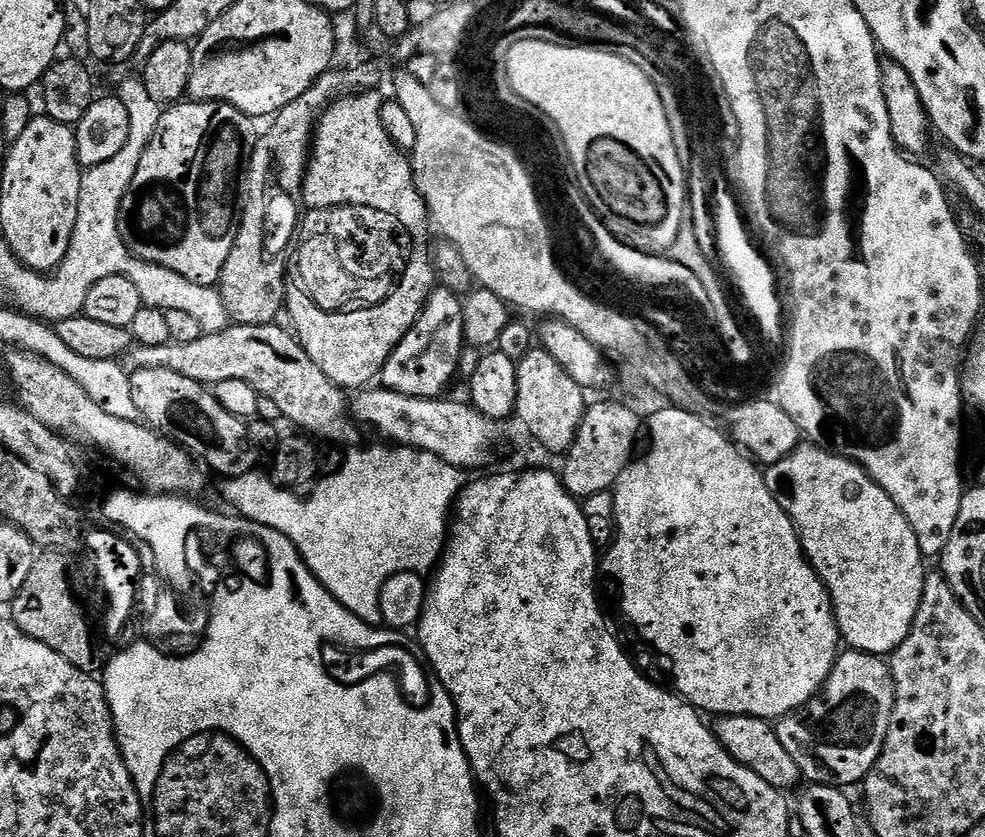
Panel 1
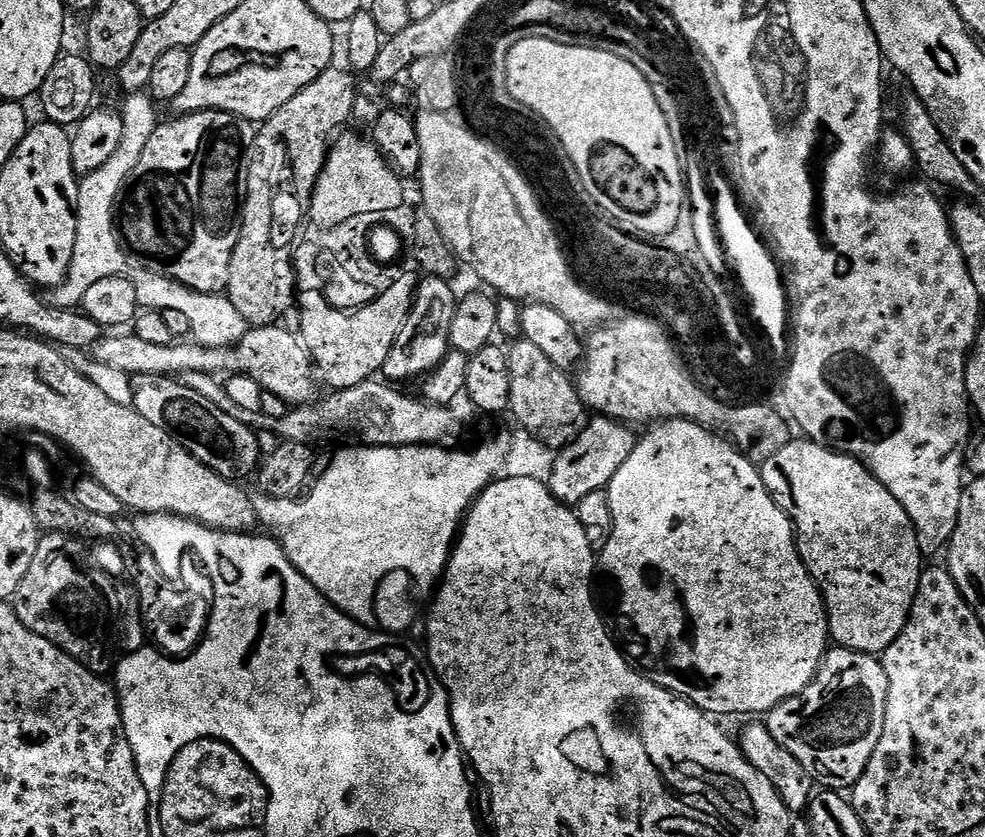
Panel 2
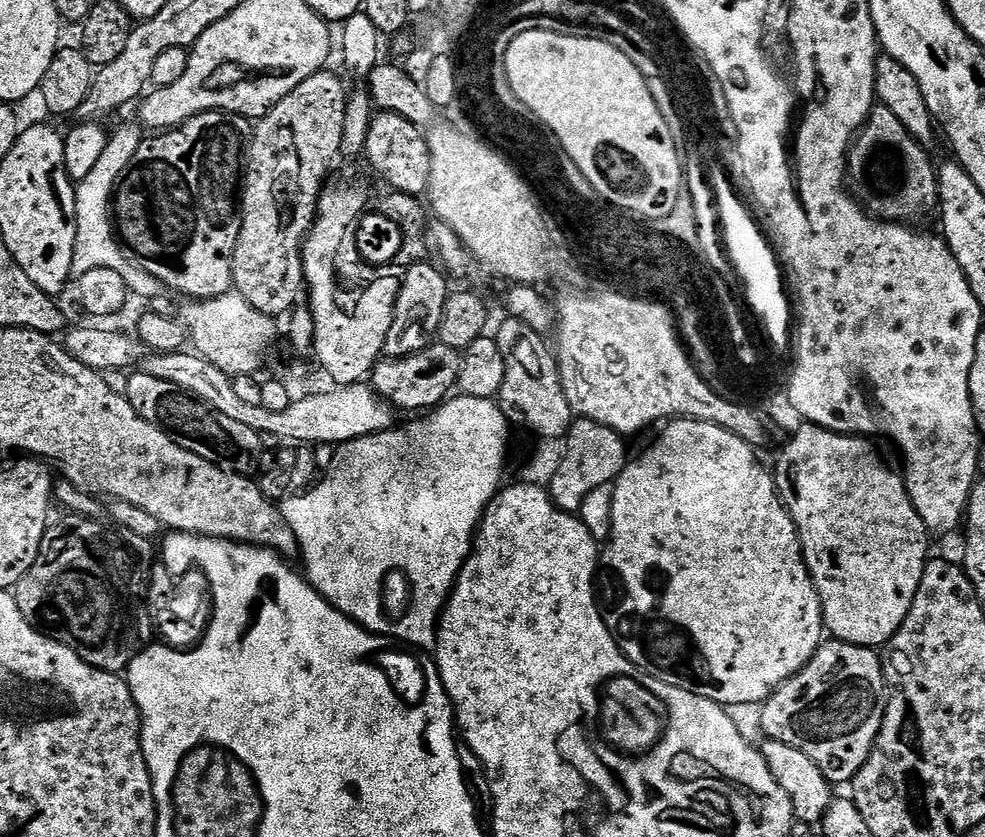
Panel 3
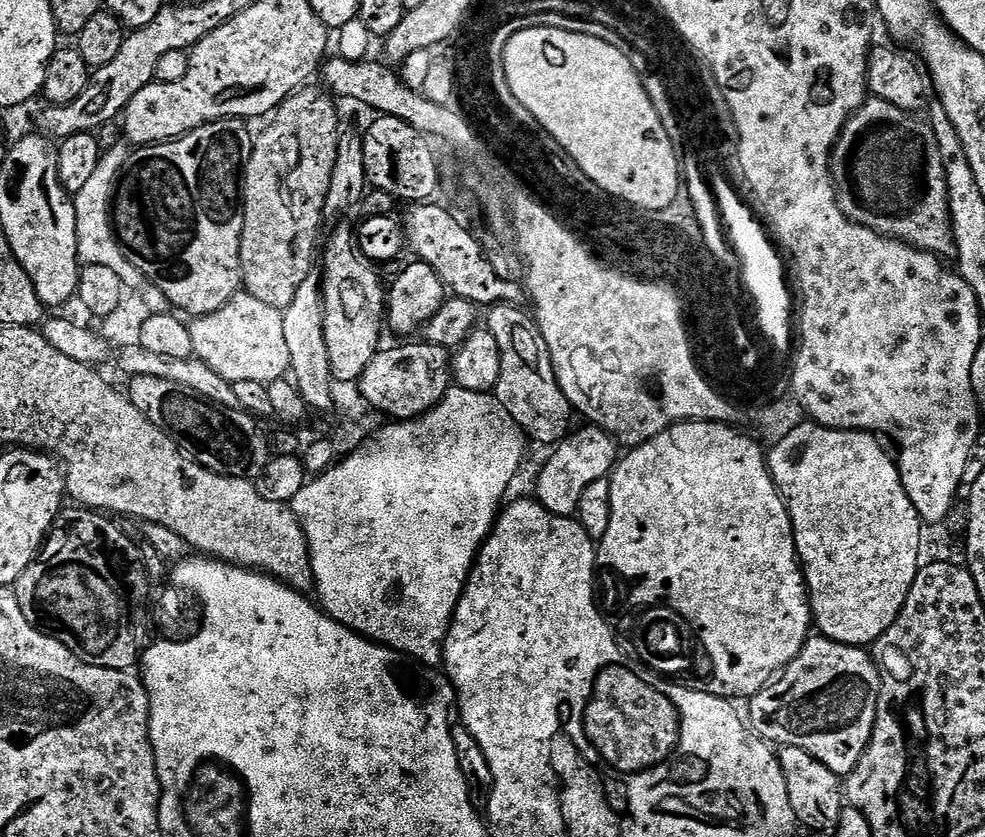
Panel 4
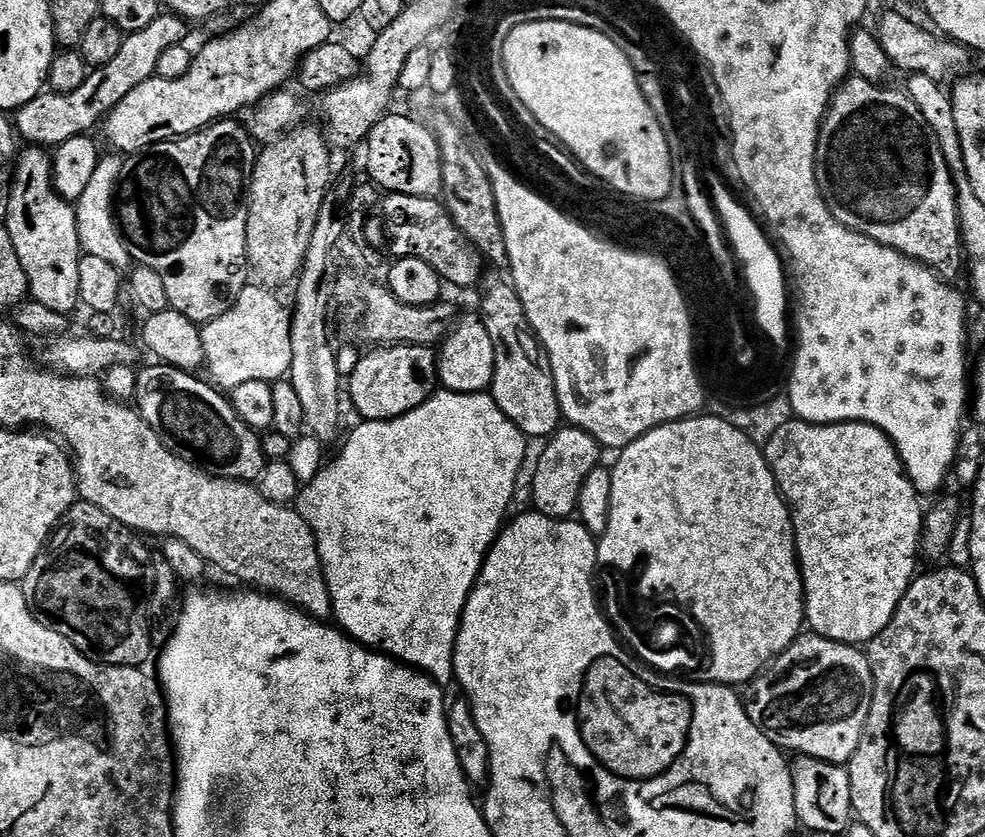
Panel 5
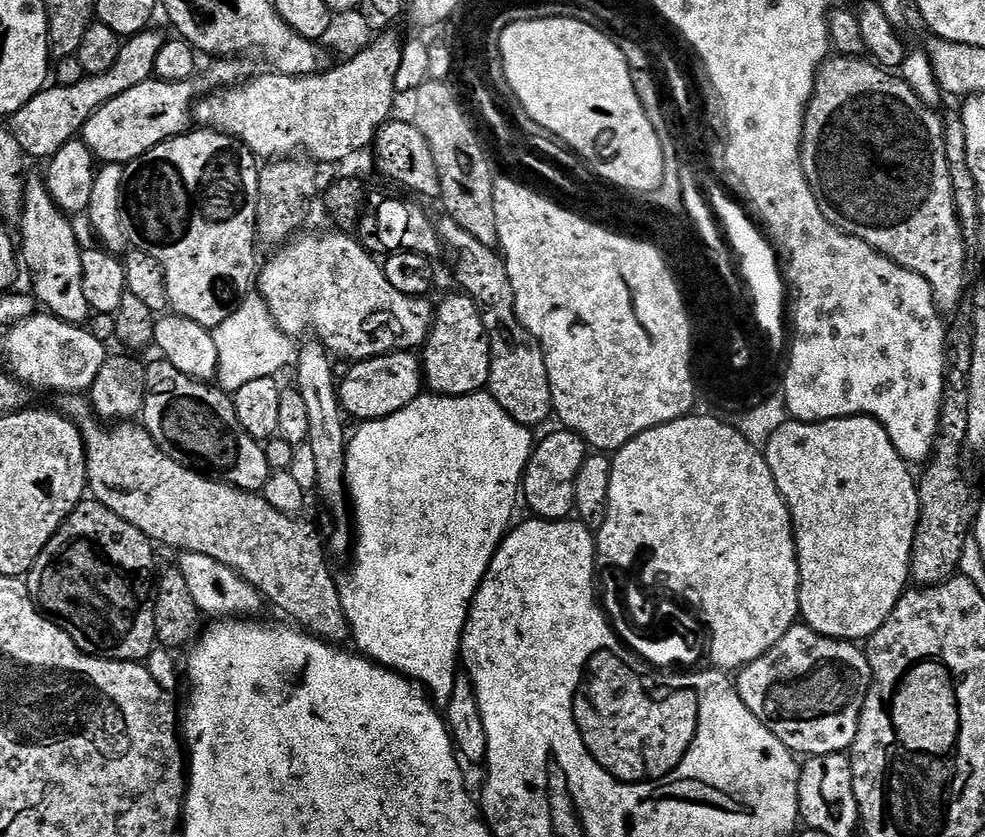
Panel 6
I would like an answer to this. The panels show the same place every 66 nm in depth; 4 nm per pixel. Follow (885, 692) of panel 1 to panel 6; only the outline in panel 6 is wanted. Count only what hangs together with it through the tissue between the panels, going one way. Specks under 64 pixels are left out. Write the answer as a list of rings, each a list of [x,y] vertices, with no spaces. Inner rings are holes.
[[[797,622],[762,658],[739,669],[734,683],[750,714],[761,720],[790,751],[805,757],[847,753],[858,734],[862,706],[872,685],[872,667],[867,655],[856,648],[859,647],[855,643],[823,636],[807,624]]]

